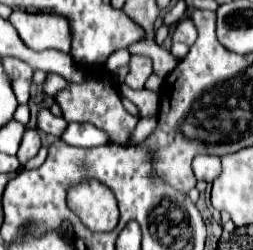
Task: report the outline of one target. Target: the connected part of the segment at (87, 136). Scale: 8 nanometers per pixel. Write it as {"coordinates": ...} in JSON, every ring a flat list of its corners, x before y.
{"coordinates":[[68,123,60,139,72,147,82,147,82,149,92,149,92,147,108,143,108,137,104,131,86,123]]}

